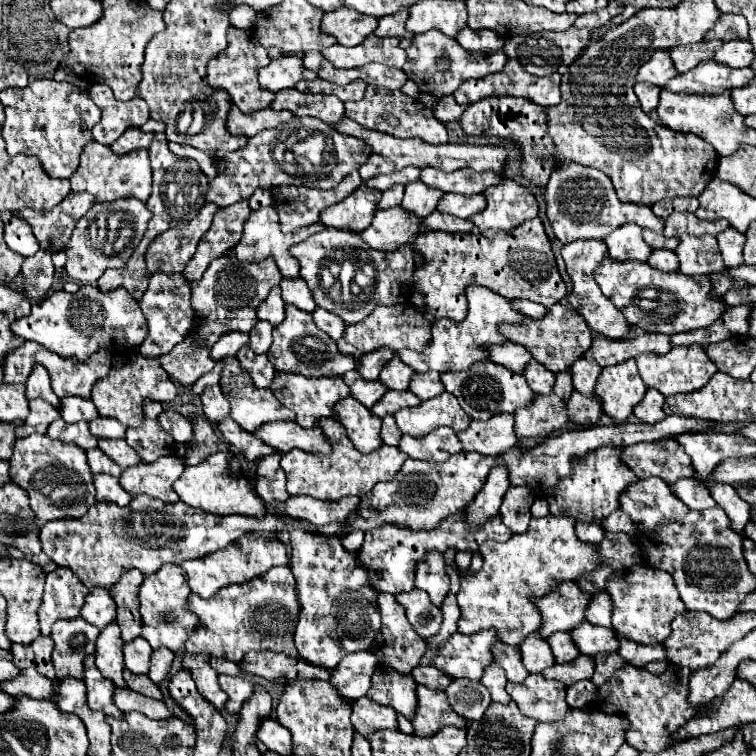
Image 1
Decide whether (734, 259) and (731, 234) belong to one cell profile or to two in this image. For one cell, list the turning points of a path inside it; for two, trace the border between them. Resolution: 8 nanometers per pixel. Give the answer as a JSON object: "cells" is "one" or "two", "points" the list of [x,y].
{"cells":"one","points":[[727,247]]}

